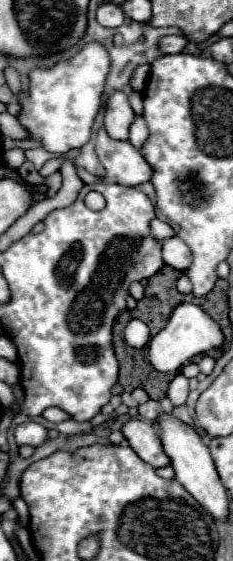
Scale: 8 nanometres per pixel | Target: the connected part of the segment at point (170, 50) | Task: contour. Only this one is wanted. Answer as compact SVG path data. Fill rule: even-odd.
M180 34L180 36L164 36L164 38L160 38L158 48L160 48L162 54L178 54L178 52L184 50L184 46L188 42L190 40L184 34Z

